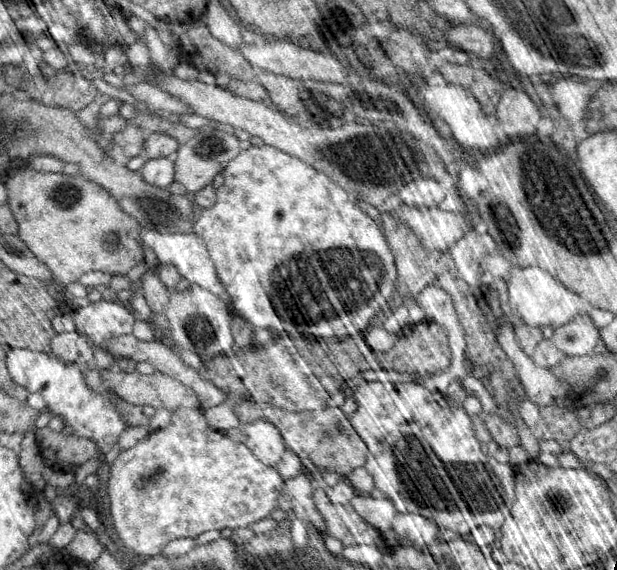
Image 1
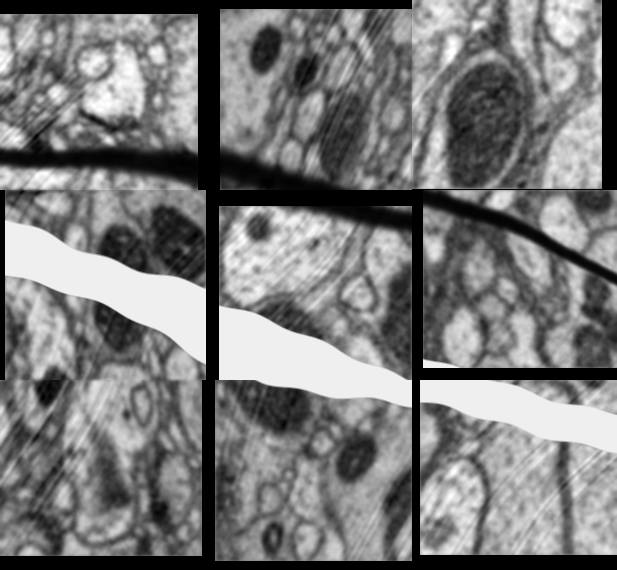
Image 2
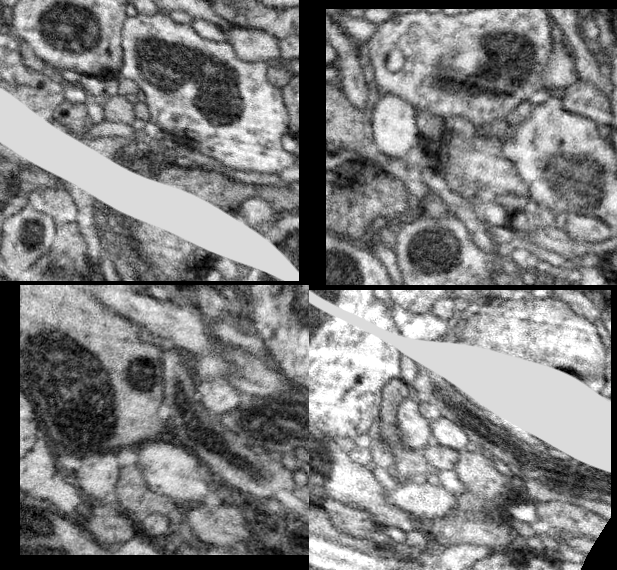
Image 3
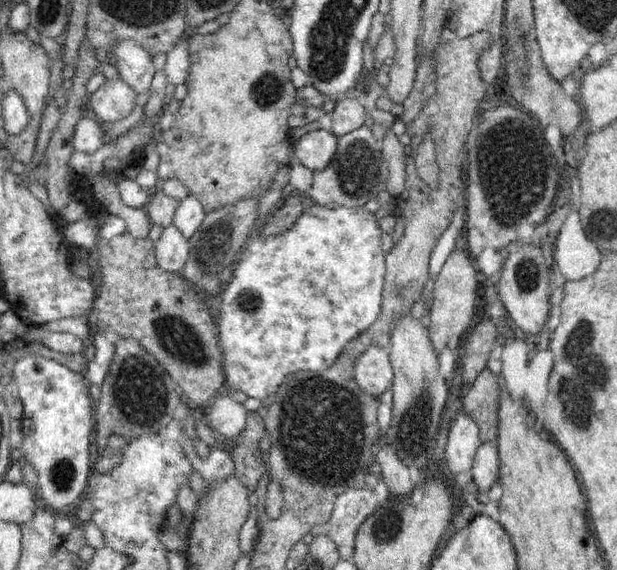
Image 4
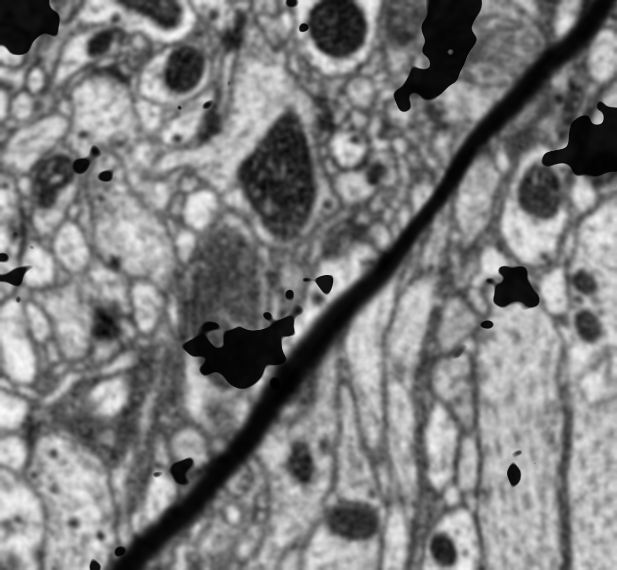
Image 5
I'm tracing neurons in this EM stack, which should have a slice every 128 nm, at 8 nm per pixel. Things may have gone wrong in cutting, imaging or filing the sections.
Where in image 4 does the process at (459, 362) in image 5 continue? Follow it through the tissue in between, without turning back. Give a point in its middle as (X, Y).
(482, 402)

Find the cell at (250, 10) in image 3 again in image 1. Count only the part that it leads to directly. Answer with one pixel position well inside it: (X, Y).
(344, 524)

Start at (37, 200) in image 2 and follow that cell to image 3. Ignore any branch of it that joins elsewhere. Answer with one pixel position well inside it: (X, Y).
(394, 125)

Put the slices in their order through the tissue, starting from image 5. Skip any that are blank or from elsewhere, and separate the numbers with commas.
5, 4, 2, 1, 3

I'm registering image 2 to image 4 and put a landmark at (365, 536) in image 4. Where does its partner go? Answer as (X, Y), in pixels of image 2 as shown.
(325, 493)

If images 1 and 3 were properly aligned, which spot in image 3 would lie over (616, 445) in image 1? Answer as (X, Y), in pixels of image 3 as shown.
(11, 85)

